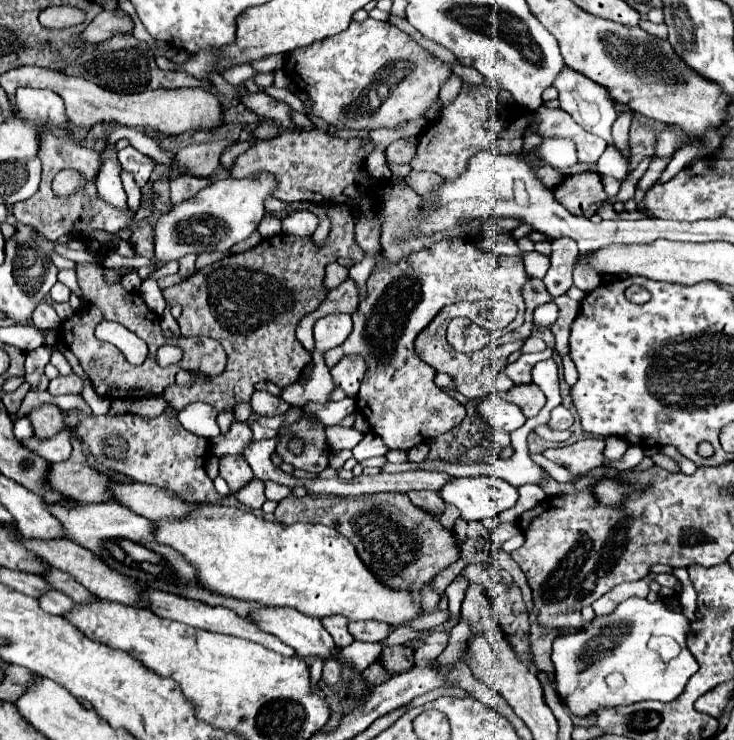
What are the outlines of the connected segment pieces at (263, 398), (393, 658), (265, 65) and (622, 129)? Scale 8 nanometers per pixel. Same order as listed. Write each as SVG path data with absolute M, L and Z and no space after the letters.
M255 390L253 396L251 396L251 406L253 406L255 414L269 417L282 415L290 408L290 405L282 400L281 397L258 390Z
M385 646L379 656L381 666L387 670L387 674L403 674L415 666L413 650L407 646Z
M275 54L271 58L265 58L265 60L259 60L259 62L253 62L255 70L259 72L273 72L273 70L279 70L285 66L285 54Z
M623 112L619 114L619 118L613 124L613 142L621 144L621 150L625 156L631 156L631 148L629 148L629 126L631 126L631 112Z

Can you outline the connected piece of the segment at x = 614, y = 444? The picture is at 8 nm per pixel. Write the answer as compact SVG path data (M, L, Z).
M609 436L607 438L607 446L605 446L605 460L619 460L627 450L627 442L619 440L617 436Z

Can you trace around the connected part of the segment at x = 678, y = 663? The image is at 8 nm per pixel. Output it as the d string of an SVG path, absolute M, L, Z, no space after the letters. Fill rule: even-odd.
M633 596L623 600L609 616L595 616L579 632L557 636L553 642L551 660L555 664L555 682L561 702L569 708L571 714L585 718L601 708L629 706L643 700L661 700L661 702L675 700L683 692L687 680L699 670L693 654L687 648L689 630L691 630L689 618L673 610L667 602L663 600L649 602L645 598Z

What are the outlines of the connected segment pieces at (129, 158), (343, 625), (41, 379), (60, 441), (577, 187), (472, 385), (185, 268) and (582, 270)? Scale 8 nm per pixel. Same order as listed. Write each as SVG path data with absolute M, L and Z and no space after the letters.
M127 146L127 148L119 150L119 152L117 152L117 160L121 162L121 166L123 166L125 170L133 172L137 186L147 184L149 176L153 174L153 168L155 168L153 158L149 158L149 156L145 156L145 154L141 154L141 152L139 152L139 150L135 150L133 146Z
M327 616L327 618L323 618L321 620L323 622L323 626L325 626L325 630L333 636L333 640L335 640L335 644L337 646L347 646L347 644L351 644L355 638L349 634L349 630L347 630L347 618L345 616Z
M37 348L37 350L27 352L27 362L25 362L25 370L27 376L25 380L31 382L33 390L45 390L49 379L44 374L44 368L49 362L49 350L47 348Z
M69 426L59 432L57 438L39 440L37 436L31 440L23 440L29 450L35 450L39 456L49 458L49 462L63 462L71 456L71 442L69 442Z
M589 172L589 174L569 176L553 190L553 194L555 200L575 216L583 216L585 208L595 203L600 203L596 214L603 220L617 216L617 214L605 214L605 206L610 203L607 202L607 195L603 190L599 174Z
M457 302L457 304L451 304L451 306L445 306L433 320L431 324L419 332L419 336L415 338L415 352L419 354L419 358L423 362L427 362L429 366L433 366L437 372L445 372L453 378L453 384L455 388L469 400L475 400L475 398L481 398L483 394L491 394L494 391L494 380L496 373L494 373L488 366L487 360L489 360L489 352L471 352L471 354L463 354L463 352L457 352L453 350L447 342L445 342L445 328L447 328L447 322L451 318L455 318L457 314L467 314L467 308L477 308L477 302Z
M187 256L187 258L181 258L179 260L179 264L181 264L181 268L179 268L179 274L183 276L183 278L189 278L189 276L193 276L195 274L195 258L197 256Z
M585 264L573 268L573 284L575 284L577 288L581 288L583 292L593 290L595 286L599 286L599 282L601 282L601 276L599 276L593 268L589 268L589 266L585 266Z

